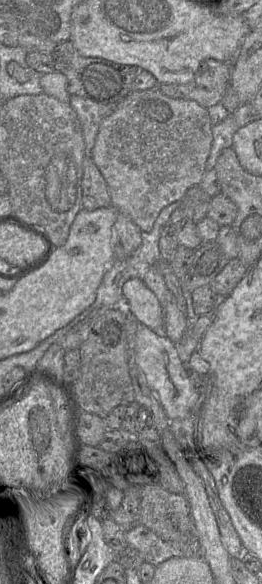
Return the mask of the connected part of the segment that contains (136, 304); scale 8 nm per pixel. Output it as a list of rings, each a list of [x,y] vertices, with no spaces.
[[[137,278],[126,281],[122,288],[128,311],[137,319],[160,336],[166,336],[164,308],[156,295]]]

